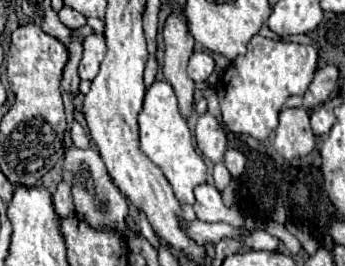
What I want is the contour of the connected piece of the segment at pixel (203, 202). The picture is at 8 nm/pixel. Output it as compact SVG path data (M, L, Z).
M209 183L199 185L195 189L195 199L197 201L195 201L193 209L195 209L199 221L205 221L205 223L225 221L231 225L243 223L243 215L237 215L231 209L227 209L223 199L221 199L221 193L213 185L209 185Z

